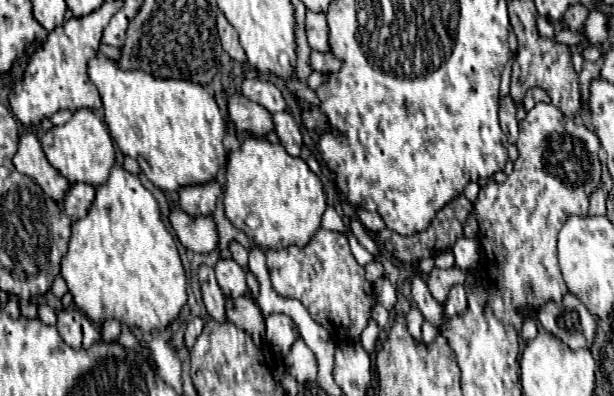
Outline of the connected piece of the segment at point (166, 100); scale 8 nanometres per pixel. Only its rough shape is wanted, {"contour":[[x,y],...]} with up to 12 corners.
{"contour":[[94,57],[110,137],[162,191],[212,181],[224,119],[192,81]]}

